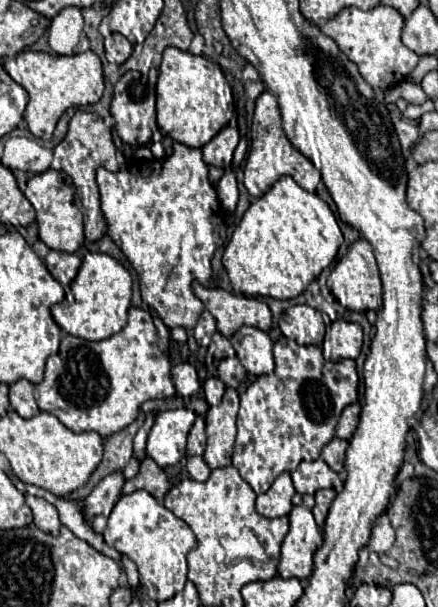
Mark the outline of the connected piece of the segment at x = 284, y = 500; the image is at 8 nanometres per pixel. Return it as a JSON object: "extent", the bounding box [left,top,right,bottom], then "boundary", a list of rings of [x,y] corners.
{"extent":[257,472,295,518],"boundary":[[[283,472],[273,484],[271,488],[257,496],[257,512],[265,518],[279,518],[279,516],[287,516],[293,508],[291,504],[291,498],[295,494],[295,488],[293,488],[293,482],[291,482],[291,476],[287,472]]]}

